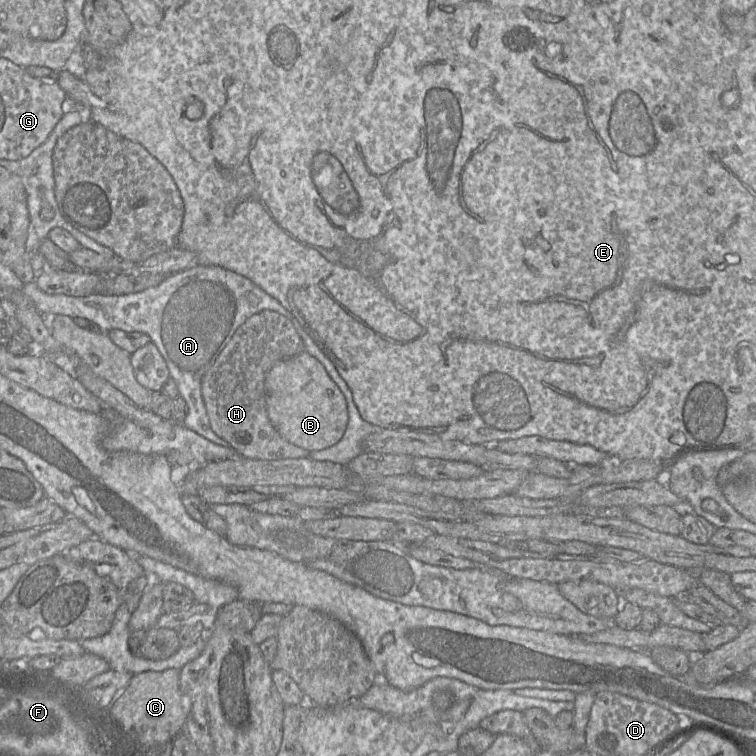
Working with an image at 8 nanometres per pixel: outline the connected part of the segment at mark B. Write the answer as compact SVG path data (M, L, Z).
M308 352L274 364L266 375L265 389L269 420L290 443L312 452L342 439L349 421L345 396L322 363Z

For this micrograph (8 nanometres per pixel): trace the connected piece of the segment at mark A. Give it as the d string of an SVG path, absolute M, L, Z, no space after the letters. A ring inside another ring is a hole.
M197 265L170 274L158 286L129 294L47 294L38 288L36 281L24 284L21 292L45 318L56 315L81 317L95 323L106 333L112 329L120 329L147 334L163 356L170 378L177 384L179 396L187 404L188 412L182 422L183 426L224 447L230 446L211 428L202 397L203 376L212 367L236 330L249 317L264 310L293 317L278 300L250 279L216 265Z

